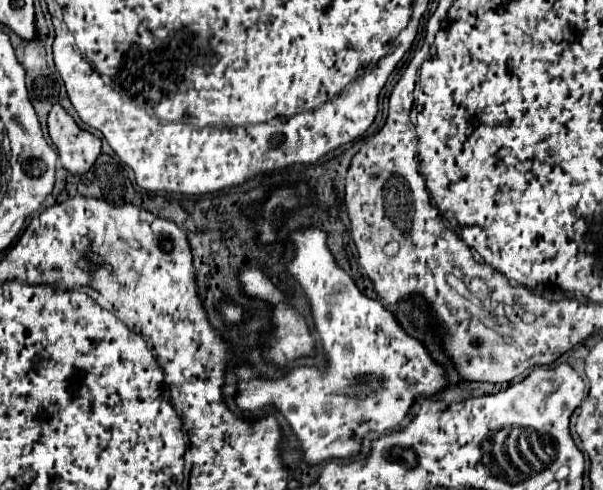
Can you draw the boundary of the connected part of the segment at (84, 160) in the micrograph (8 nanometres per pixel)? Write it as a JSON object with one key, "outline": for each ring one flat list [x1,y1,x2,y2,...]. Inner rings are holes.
{"outline":[[54,104,54,108,48,114,48,134,60,154,62,166,72,174,86,174,94,166,96,158,100,156,100,140,96,136,92,136,90,132,82,130,60,104]]}

